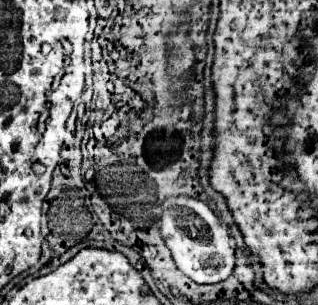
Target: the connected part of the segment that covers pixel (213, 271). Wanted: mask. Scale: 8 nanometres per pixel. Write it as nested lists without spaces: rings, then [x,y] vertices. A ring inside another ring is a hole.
[[[170,196],[160,202],[160,208],[160,234],[170,248],[178,270],[182,270],[198,284],[214,284],[226,280],[234,268],[234,248],[230,246],[228,228],[218,222],[210,206],[198,198]]]

